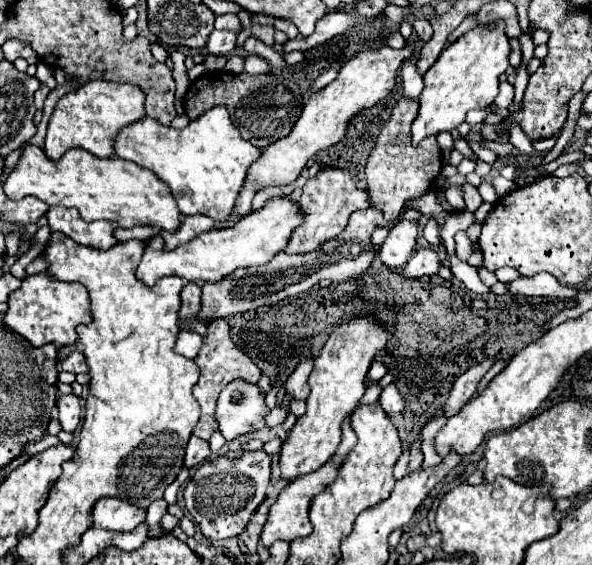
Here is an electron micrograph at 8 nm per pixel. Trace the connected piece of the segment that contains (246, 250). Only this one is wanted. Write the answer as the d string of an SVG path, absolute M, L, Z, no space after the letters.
M272 197L262 209L244 215L236 225L220 231L206 231L172 251L164 251L164 241L154 235L146 245L136 277L146 285L154 285L154 281L164 275L178 275L194 283L220 281L238 267L258 267L268 263L276 253L286 249L294 229L300 223L304 223L304 211L296 201L290 197Z

